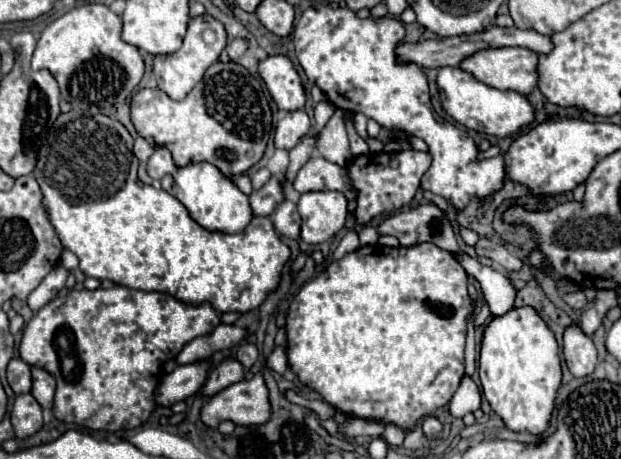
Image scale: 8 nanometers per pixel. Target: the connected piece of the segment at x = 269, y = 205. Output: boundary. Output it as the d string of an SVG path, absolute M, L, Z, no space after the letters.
M271 177L263 189L253 191L249 195L255 215L271 215L283 199L285 199L285 181L277 177Z

